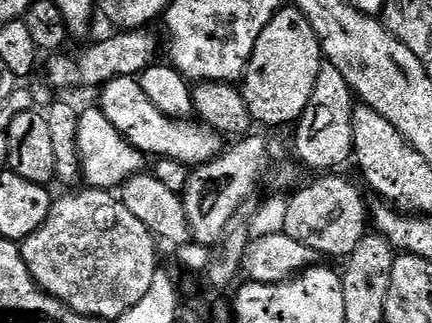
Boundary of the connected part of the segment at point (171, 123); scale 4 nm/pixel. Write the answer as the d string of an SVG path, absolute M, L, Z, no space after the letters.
M135 76L114 78L99 89L98 95L98 107L104 111L106 118L110 118L110 126L114 126L114 130L118 130L118 134L126 137L145 157L199 166L215 160L226 147L225 137L213 128L192 118L173 118L163 112L160 105L144 93L143 83Z

